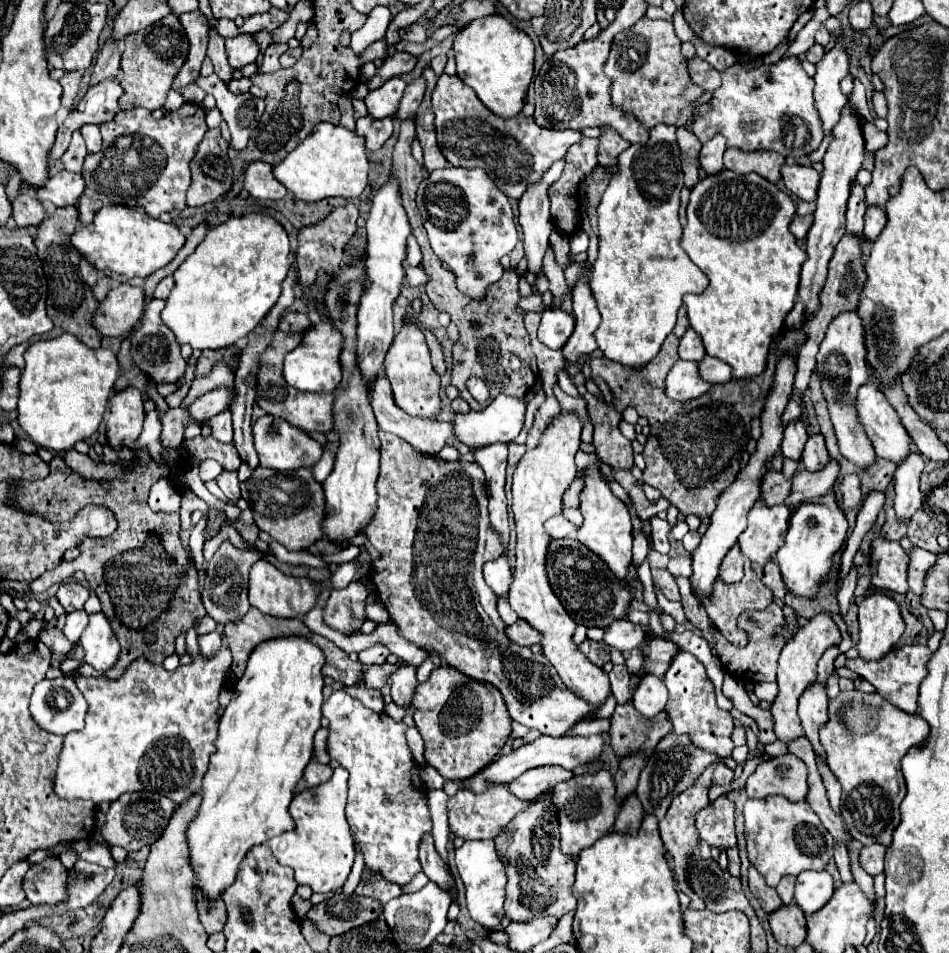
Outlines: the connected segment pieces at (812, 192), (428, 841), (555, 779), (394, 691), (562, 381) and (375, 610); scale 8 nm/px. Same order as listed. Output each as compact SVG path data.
M785 163L781 167L781 179L785 187L803 201L815 201L817 197L817 185L819 185L819 173L809 165L797 165L797 163Z
M427 833L425 835L425 843L421 843L421 853L419 853L421 865L423 865L423 873L435 883L439 885L443 891L449 891L455 887L455 879L449 871L449 865L439 857L439 853L435 851L433 845L433 837Z
M535 767L525 771L517 779L513 779L509 787L513 789L513 793L517 793L517 797L533 799L535 795L541 795L545 789L561 781L569 781L571 777L573 777L573 771L567 771L563 767Z
M399 665L399 669L391 677L391 697L393 703L399 707L407 707L415 695L417 679L415 679L415 667L411 665Z
M561 368L557 373L557 383L566 394L573 397L580 397L577 387L568 377L565 368Z
M369 595L367 601L365 601L365 617L371 619L371 621L375 621L377 625L383 625L383 623L389 621L389 615L385 613L385 607L373 595Z

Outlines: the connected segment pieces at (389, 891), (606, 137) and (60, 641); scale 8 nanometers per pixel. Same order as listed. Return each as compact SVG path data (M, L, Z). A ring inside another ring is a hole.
M369 877L369 881L361 881L359 887L355 889L355 895L369 895L379 899L383 905L395 897L399 897L403 889L397 883L385 881L383 877Z
M603 129L603 135L599 137L601 145L599 145L599 163L601 165L611 165L611 163L617 163L617 157L631 145L629 141L621 139L619 133L613 133L611 129Z
M55 627L43 628L39 633L39 639L43 641L53 653L51 667L59 667L63 657L65 657L65 653L73 647L62 630L58 630Z

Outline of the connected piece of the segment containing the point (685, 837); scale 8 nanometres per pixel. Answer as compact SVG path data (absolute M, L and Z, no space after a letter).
M711 763L711 765L703 771L703 775L695 781L693 787L689 787L687 791L683 791L681 795L677 795L677 797L671 801L671 805L669 805L669 809L667 809L667 815L663 817L663 821L659 821L659 833L661 833L661 839L663 839L663 845L665 845L667 853L673 857L673 865L675 865L673 871L677 873L679 889L681 889L685 895L689 895L689 899L691 899L689 909L705 909L705 903L701 901L701 897L697 897L697 895L687 887L685 869L687 869L687 857L689 857L689 853L697 851L697 841L699 841L699 833L697 833L697 829L695 829L695 813L697 813L699 809L703 809L703 807L709 803L707 791L709 791L709 787L711 787L713 781L717 781L719 785L729 785L729 783L733 781L733 769L729 769L729 767L723 765L723 763Z

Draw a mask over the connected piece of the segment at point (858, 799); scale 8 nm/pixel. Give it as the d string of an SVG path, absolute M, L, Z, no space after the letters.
M841 691L841 695L829 703L829 721L821 727L821 745L827 751L827 763L833 775L839 779L843 787L841 795L841 817L853 839L863 845L881 843L889 847L895 827L901 821L899 805L905 797L905 781L901 773L901 759L911 747L925 745L929 737L929 725L919 713L905 713L885 701L879 693L861 693L861 691Z

